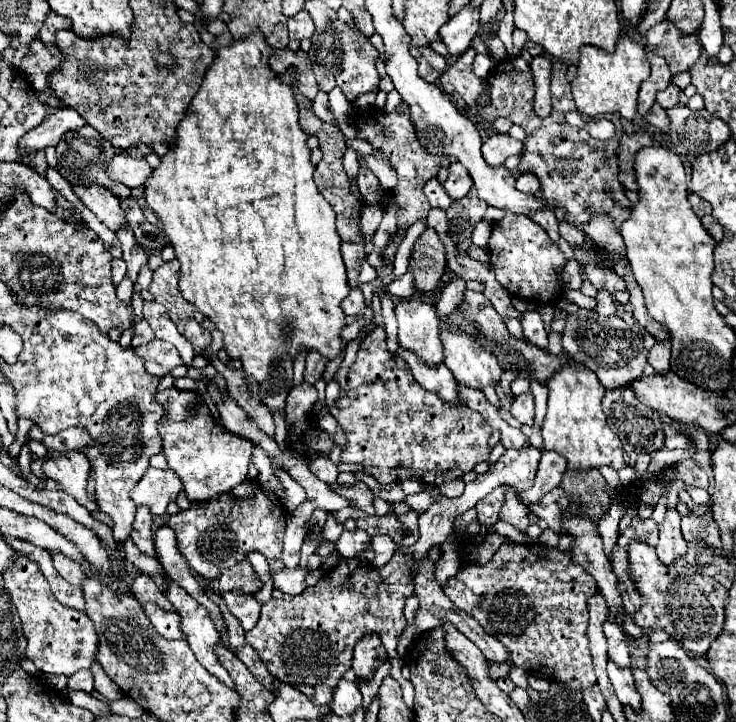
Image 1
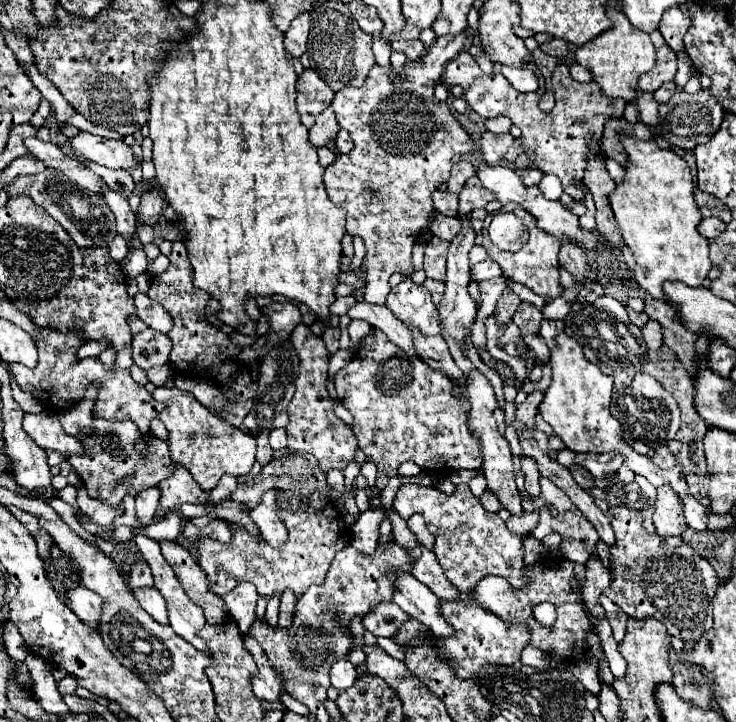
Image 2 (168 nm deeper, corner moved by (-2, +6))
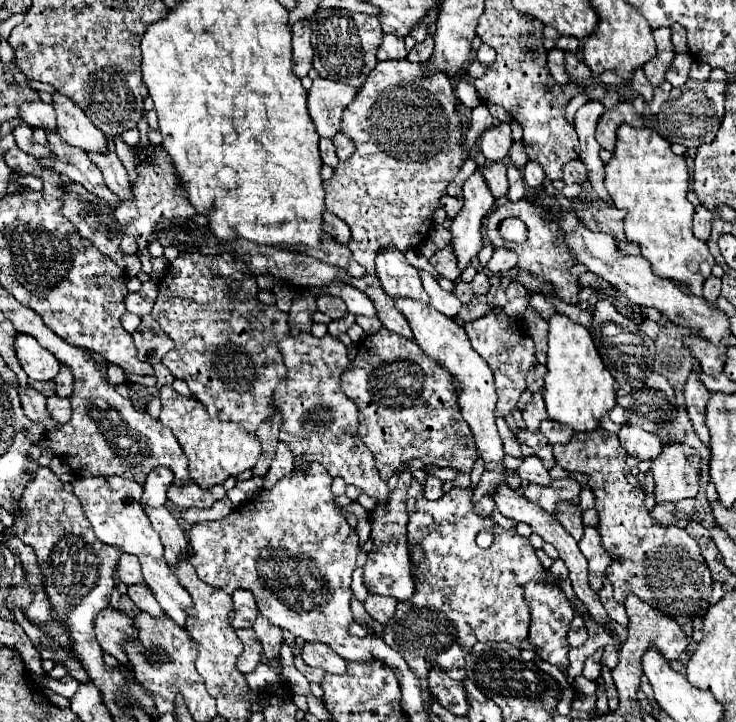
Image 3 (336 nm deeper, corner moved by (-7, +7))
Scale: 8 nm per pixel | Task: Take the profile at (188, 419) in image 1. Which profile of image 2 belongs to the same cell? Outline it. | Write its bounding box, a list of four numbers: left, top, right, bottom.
[152,387,256,491]

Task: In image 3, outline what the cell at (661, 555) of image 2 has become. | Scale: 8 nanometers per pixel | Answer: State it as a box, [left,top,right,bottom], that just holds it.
[553,426,711,626]

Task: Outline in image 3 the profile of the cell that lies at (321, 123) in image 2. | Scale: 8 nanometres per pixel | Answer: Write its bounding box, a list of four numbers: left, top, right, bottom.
[319,138,337,168]

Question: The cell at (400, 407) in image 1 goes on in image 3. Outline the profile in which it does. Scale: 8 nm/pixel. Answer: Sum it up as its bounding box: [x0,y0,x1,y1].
[341,328,477,482]

